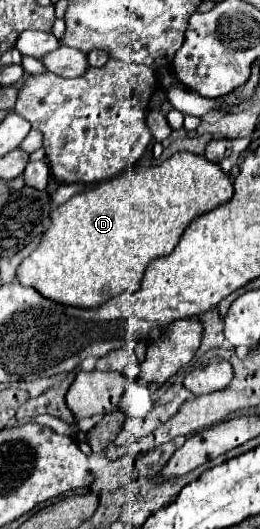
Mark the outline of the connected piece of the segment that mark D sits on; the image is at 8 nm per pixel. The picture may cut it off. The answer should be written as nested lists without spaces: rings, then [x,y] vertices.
[[[178,152],[160,166],[128,170],[122,176],[100,182],[54,208],[50,228],[44,232],[42,242],[18,266],[18,280],[24,286],[36,288],[52,302],[76,308],[98,308],[122,292],[136,292],[146,266],[160,256],[168,256],[192,220],[212,212],[220,204],[226,204],[232,196],[234,190],[228,176],[204,156],[196,156],[192,152]]]

